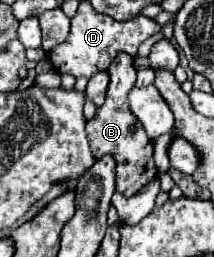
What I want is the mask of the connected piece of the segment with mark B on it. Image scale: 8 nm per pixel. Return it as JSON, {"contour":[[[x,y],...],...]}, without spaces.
{"contour":[[[117,55],[113,63],[107,69],[109,73],[109,89],[105,103],[97,109],[97,115],[87,121],[87,139],[91,145],[91,151],[95,157],[103,157],[105,153],[111,153],[117,161],[117,191],[125,197],[135,195],[139,189],[143,189],[155,175],[155,163],[153,163],[153,141],[147,137],[141,123],[133,117],[127,101],[129,89],[135,87],[135,67],[131,55]]]}

